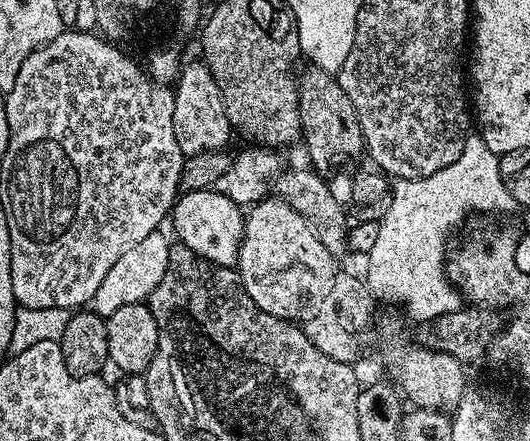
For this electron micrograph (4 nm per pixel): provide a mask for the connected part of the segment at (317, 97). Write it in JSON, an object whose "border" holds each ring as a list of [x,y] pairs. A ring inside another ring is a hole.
{"border":[[[308,66],[305,69],[304,73],[299,73],[296,86],[302,144],[308,149],[309,165],[315,166],[321,173],[329,174],[335,168],[365,155],[362,126],[350,98],[346,98],[346,90],[342,90],[339,79],[321,68]]]}

